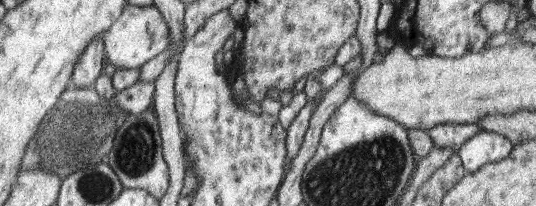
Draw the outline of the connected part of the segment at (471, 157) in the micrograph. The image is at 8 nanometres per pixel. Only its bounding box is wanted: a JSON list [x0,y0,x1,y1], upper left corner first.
[458,130,513,173]

